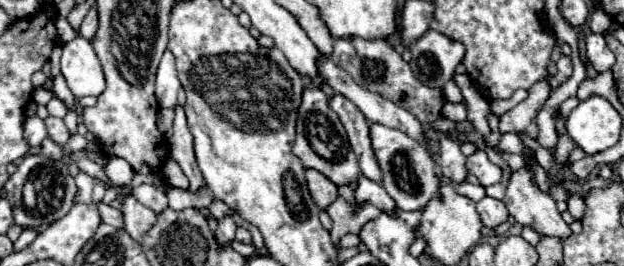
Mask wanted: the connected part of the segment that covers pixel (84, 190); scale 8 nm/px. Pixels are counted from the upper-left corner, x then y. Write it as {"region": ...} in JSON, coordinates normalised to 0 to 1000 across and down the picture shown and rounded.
{"region":[[[127,650],[120,665],[120,688],[123,688],[123,733],[120,733],[120,763],[136,763],[136,771],[146,771],[146,711],[152,695],[149,665],[136,658],[136,650]]]}

